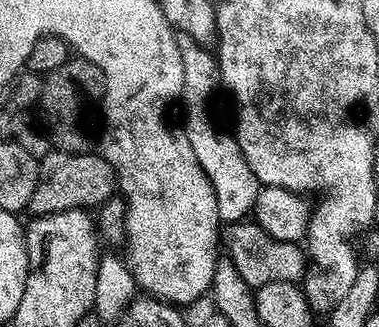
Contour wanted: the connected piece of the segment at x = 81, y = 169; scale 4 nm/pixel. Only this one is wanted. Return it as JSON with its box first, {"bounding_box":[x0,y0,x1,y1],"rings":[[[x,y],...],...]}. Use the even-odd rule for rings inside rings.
{"bounding_box":[27,150,117,217],"rings":[[[53,150],[48,156],[39,161],[40,173],[33,197],[27,211],[33,217],[54,214],[71,208],[85,210],[99,209],[117,191],[116,172],[106,162],[103,155],[95,151],[86,154],[70,154]]]}

